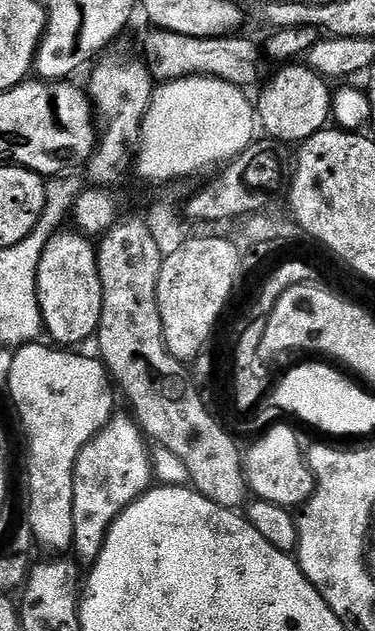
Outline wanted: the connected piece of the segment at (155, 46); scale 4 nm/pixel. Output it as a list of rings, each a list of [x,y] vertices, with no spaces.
[[[160,28],[150,32],[154,33],[148,34],[142,41],[142,53],[146,56],[144,65],[150,70],[150,76],[155,82],[180,81],[185,77],[219,77],[221,81],[227,81],[239,87],[259,84],[259,46],[254,46],[246,37],[238,37],[242,35],[193,37]]]

